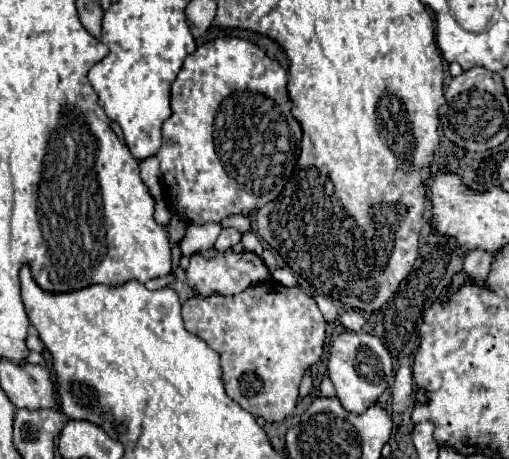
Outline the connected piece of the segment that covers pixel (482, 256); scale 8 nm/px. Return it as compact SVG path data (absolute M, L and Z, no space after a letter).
M474 250L468 254L468 258L464 260L464 272L468 278L472 278L478 286L486 286L486 278L492 266L492 256L488 252L482 250Z

